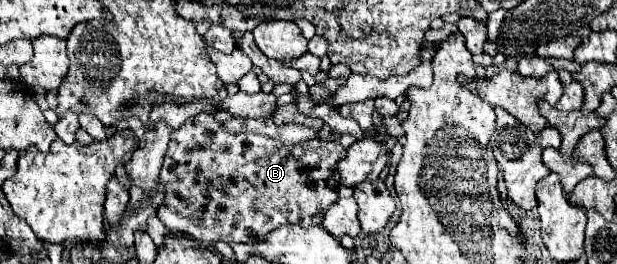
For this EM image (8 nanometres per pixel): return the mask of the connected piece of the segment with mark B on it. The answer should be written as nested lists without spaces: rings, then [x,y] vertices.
[[[198,114],[194,118],[188,118],[178,130],[174,130],[170,134],[170,146],[168,146],[168,152],[164,156],[164,164],[162,164],[162,170],[160,170],[160,182],[164,186],[164,202],[158,208],[158,218],[170,232],[182,232],[184,236],[190,236],[190,238],[194,238],[194,240],[198,240],[200,244],[206,244],[206,246],[210,246],[218,240],[256,244],[258,240],[264,240],[274,228],[278,228],[282,224],[302,224],[304,228],[308,228],[310,224],[320,224],[326,210],[338,200],[338,194],[336,194],[338,184],[330,186],[330,178],[334,178],[336,164],[342,158],[346,158],[346,150],[342,152],[342,146],[336,140],[308,140],[304,144],[282,144],[282,142],[272,140],[272,138],[262,136],[262,134],[252,134],[252,132],[232,134],[232,132],[226,132],[212,114]]]

